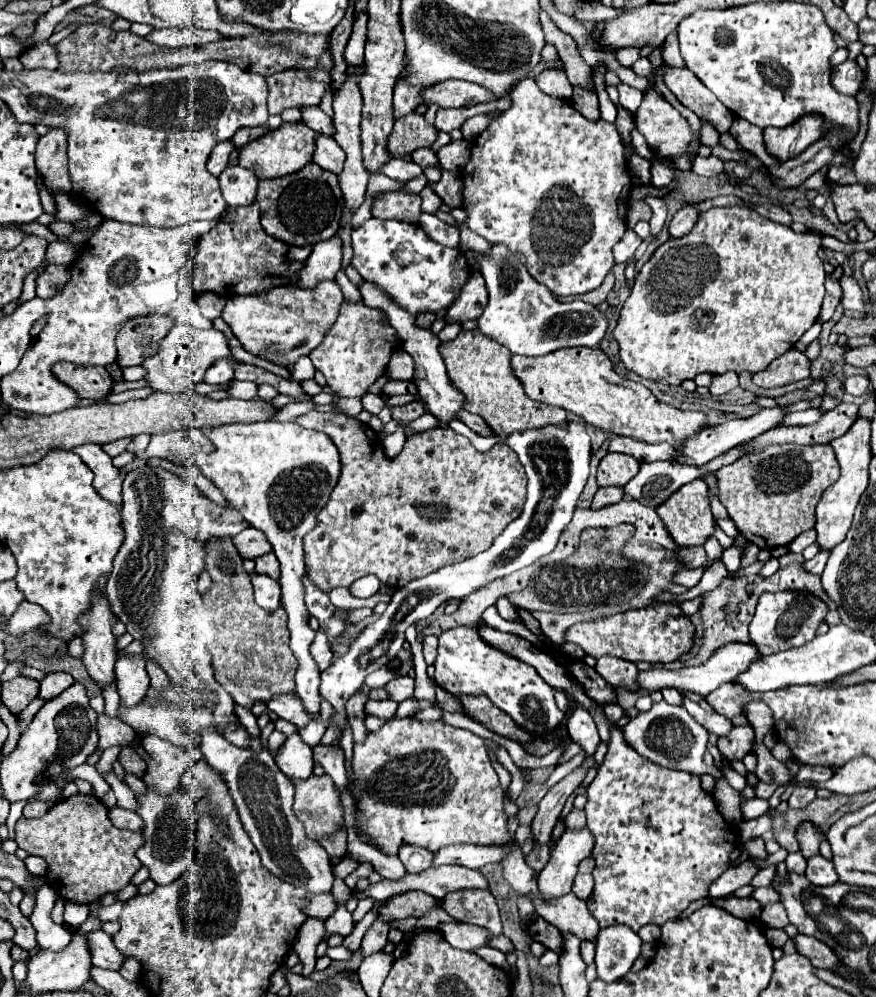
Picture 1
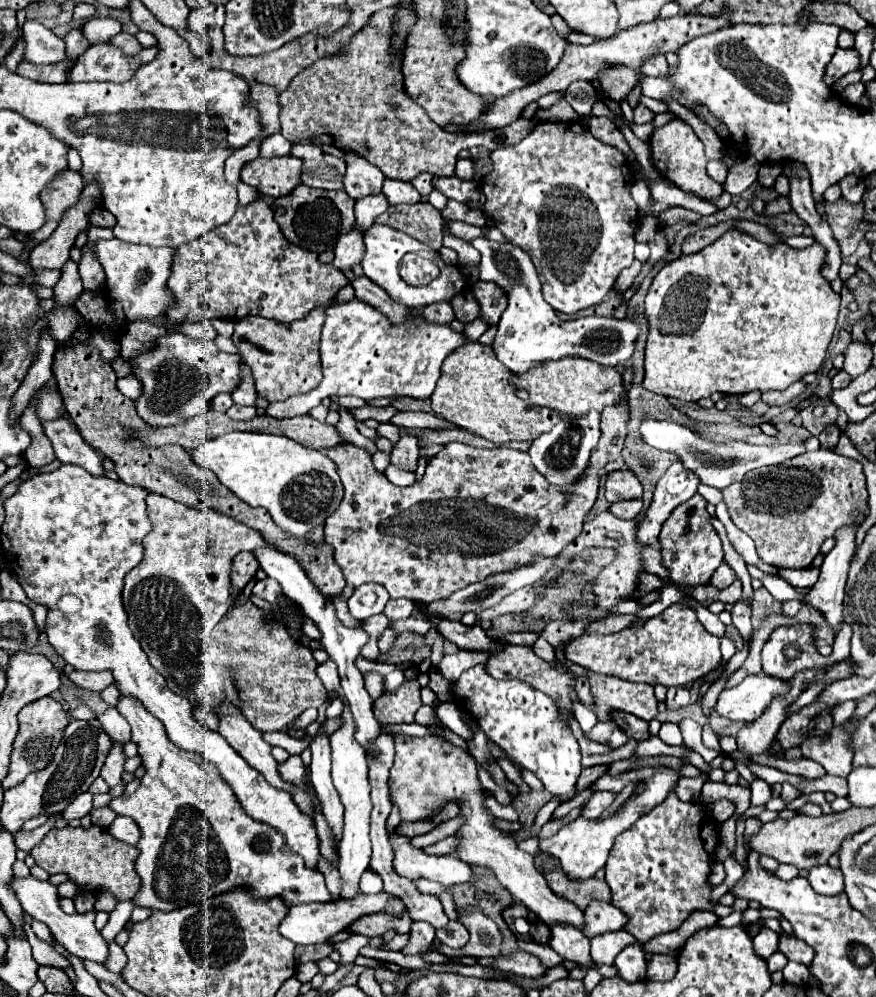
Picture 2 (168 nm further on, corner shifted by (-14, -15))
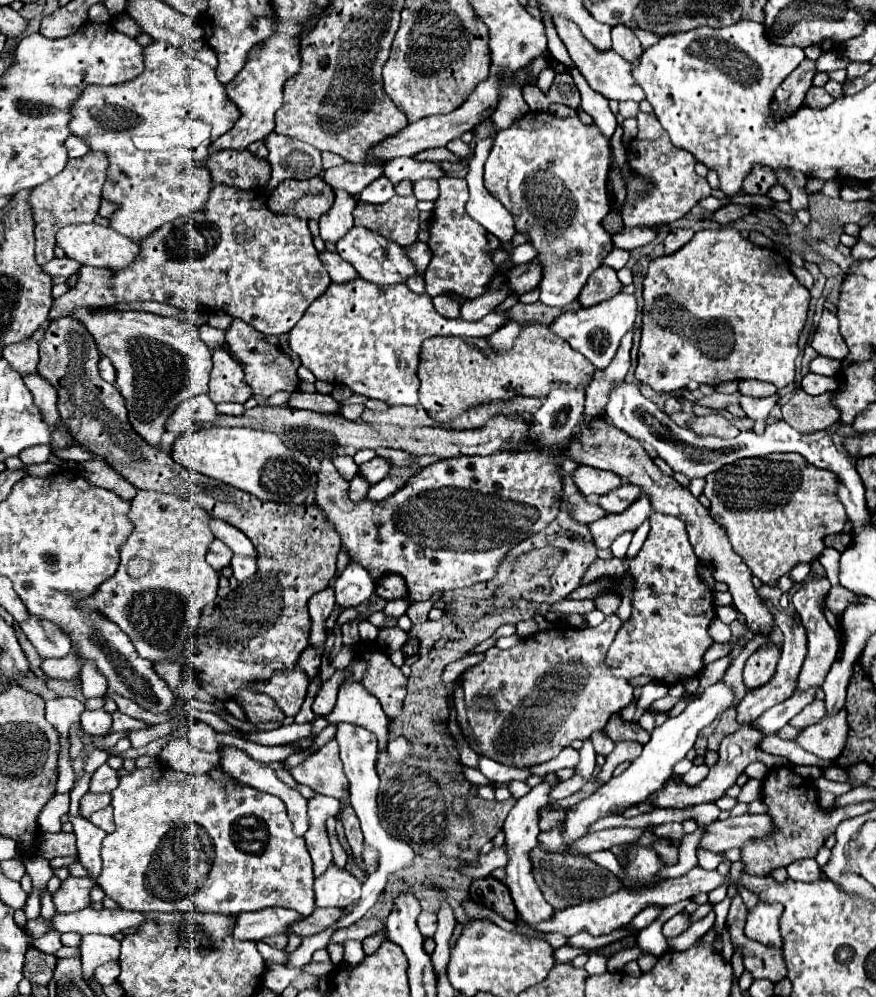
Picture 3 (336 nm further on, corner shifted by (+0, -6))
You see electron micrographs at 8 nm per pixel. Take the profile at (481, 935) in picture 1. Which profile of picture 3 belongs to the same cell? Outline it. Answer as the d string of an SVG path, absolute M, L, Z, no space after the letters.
M420 912L420 916L418 916L418 926L420 926L420 930L422 930L424 936L434 936L436 926L438 926L438 918L436 918L436 914Z

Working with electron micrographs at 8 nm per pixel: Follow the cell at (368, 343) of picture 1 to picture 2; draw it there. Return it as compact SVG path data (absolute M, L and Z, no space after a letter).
M352 299L348 303L336 303L326 309L322 325L320 361L324 377L320 385L286 401L270 403L266 413L276 419L308 415L324 397L342 395L356 395L364 401L376 397L430 399L440 377L442 361L466 341L464 333L454 331L450 325L428 323L422 315L412 315L408 323L396 325L364 301Z

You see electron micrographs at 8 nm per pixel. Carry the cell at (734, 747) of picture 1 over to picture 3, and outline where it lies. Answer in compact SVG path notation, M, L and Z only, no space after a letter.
M768 604L768 610L772 612L774 616L774 624L782 630L784 634L784 644L782 644L782 656L778 660L778 666L776 666L776 672L774 676L760 688L754 688L754 690L748 690L746 696L740 700L738 708L736 708L736 722L740 726L748 724L748 722L754 722L756 718L760 718L768 708L784 702L786 698L790 698L790 694L796 690L796 684L798 684L798 676L800 676L800 670L802 670L802 662L806 658L806 630L798 624L794 624L794 620L788 616L788 614L782 614L780 610L776 610L772 604Z

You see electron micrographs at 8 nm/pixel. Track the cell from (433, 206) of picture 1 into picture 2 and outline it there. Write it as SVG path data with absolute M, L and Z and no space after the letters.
M444 233L442 245L450 247L450 249L454 249L458 253L458 257L460 257L458 263L464 263L464 265L478 265L480 263L480 253L470 243L466 243L464 239L458 239L454 235Z

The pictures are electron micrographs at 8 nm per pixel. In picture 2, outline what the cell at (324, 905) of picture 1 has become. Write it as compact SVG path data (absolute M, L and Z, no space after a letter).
M376 893L376 895L358 895L350 901L330 901L330 903L306 903L296 905L288 909L288 915L280 923L280 935L286 939L292 939L296 945L310 945L310 943L326 943L332 935L344 931L348 925L352 925L356 919L368 913L380 913L390 899L396 899L390 893Z

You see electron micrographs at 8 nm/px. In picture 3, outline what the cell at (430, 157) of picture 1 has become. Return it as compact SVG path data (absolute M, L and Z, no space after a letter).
M442 176L438 184L440 196L436 200L434 226L430 228L428 240L428 246L432 248L432 260L424 272L426 292L430 296L446 292L456 292L464 298L482 296L486 290L486 282L490 282L490 272L494 272L496 268L490 262L490 256L486 254L486 230L478 226L478 222L474 222L464 210L464 204L468 200L468 186L464 178Z

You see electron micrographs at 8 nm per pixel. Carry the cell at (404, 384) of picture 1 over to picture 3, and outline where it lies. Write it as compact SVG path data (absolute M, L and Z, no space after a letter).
M294 392L292 402L288 402L288 406L292 408L306 408L306 410L314 410L314 412L330 412L330 414L338 414L342 408L342 402L334 400L332 396L324 396L324 394L302 394L302 392Z

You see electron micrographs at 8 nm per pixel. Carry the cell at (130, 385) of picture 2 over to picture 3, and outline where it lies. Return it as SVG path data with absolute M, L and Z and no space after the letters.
M102 356L98 368L100 368L100 376L102 376L106 382L114 384L114 380L116 380L116 372L114 372L114 366L110 364L110 360L108 360L106 356Z

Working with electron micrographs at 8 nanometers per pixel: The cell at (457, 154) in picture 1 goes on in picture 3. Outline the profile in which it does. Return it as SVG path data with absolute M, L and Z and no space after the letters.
M430 148L430 150L426 150L426 152L416 154L414 158L416 158L416 160L428 160L428 162L442 162L442 160L446 160L446 162L458 162L458 156L452 154L452 152L446 150L446 148Z

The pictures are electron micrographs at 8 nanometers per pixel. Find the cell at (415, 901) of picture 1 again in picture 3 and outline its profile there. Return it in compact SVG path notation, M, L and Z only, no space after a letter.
M316 908L308 918L304 918L302 922L298 922L298 926L294 926L294 934L300 934L300 936L318 934L334 926L342 918L342 914L344 914L342 908Z

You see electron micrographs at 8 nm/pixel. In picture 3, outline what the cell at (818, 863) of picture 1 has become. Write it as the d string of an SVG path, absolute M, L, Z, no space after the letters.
M814 858L792 862L786 870L788 870L790 878L800 880L800 882L816 882L822 878L822 870Z

